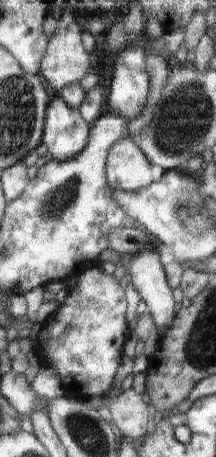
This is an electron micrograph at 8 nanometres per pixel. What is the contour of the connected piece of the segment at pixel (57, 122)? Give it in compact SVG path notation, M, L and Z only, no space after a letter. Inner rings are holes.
M58 93L49 107L44 142L54 158L69 160L89 147L92 124L81 114L79 107L69 104Z

